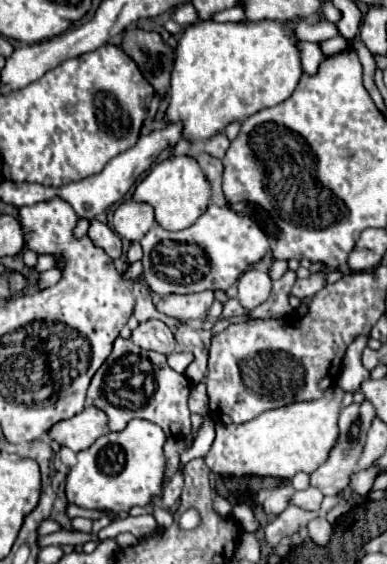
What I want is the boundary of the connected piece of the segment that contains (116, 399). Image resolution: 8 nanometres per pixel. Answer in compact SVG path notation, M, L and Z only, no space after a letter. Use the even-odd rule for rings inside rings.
M118 337L110 357L92 377L86 403L102 409L108 415L110 431L122 431L130 419L146 419L160 425L166 435L188 439L192 431L188 411L190 389L192 383L186 379L186 375L180 375L168 367L166 355L144 351L134 345L132 339Z

